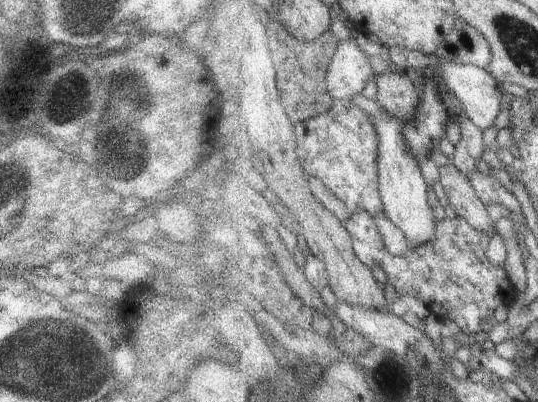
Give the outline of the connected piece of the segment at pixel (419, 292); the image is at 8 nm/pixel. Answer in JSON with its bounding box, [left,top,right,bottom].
[346,210,519,336]

